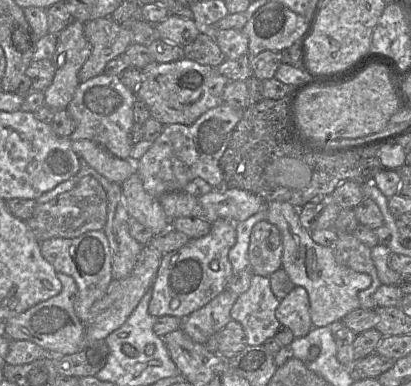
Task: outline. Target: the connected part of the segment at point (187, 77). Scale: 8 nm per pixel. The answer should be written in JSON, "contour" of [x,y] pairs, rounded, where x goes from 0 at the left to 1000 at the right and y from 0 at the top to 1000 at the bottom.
{"contour":[[[450,148],[406,163],[372,158],[345,179],[348,205],[331,251],[363,277],[367,301],[397,324],[467,321],[494,293],[545,267],[543,238],[557,207],[523,174]]]}

